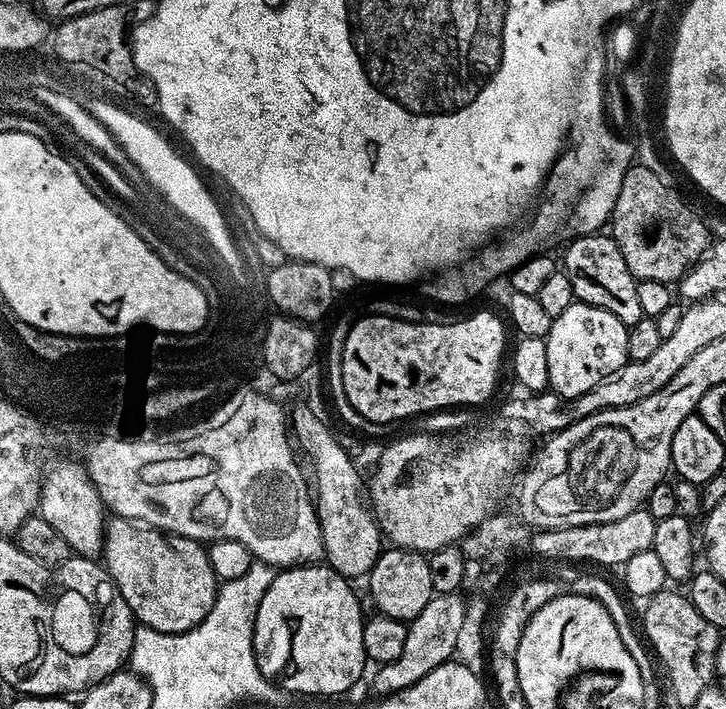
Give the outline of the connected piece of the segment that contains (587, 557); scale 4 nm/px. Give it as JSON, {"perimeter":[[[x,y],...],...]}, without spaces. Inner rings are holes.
{"perimeter":[[[635,508],[623,518],[614,518],[614,522],[533,531],[530,536],[530,549],[532,548],[534,555],[541,556],[544,560],[585,560],[588,564],[619,569],[628,563],[634,554],[652,548],[656,523],[646,508]]]}

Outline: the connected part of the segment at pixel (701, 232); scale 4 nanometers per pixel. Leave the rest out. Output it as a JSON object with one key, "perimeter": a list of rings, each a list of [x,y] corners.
{"perimeter":[[[633,163],[622,178],[618,202],[610,221],[610,235],[616,241],[630,274],[637,282],[649,280],[675,285],[696,265],[710,247],[710,228],[692,213],[692,208],[667,184],[659,171]]]}

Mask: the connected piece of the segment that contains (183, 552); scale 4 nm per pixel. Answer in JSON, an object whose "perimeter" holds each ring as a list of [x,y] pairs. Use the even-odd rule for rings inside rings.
{"perimeter":[[[116,516],[107,521],[104,530],[102,563],[118,586],[122,598],[126,598],[126,606],[130,606],[133,617],[145,628],[166,634],[185,632],[201,624],[216,601],[216,571],[212,568],[207,547],[199,540],[174,536],[158,528],[127,520],[124,516]]]}

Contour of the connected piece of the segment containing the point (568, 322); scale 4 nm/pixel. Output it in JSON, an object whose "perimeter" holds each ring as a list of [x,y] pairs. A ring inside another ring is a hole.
{"perimeter":[[[579,302],[566,306],[562,314],[554,317],[548,335],[543,339],[549,371],[548,388],[559,396],[578,398],[578,394],[586,394],[586,390],[610,378],[610,374],[629,361],[626,350],[628,330],[629,325],[618,322],[610,310]]]}

